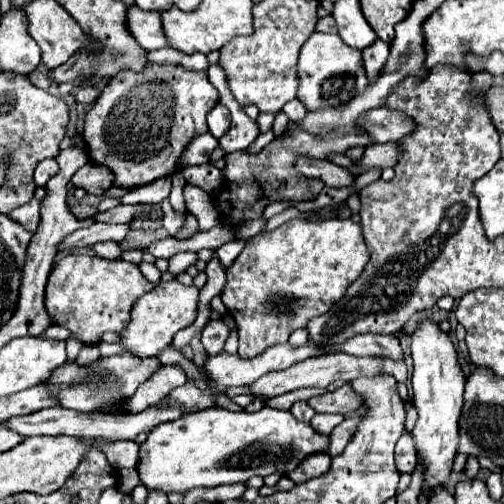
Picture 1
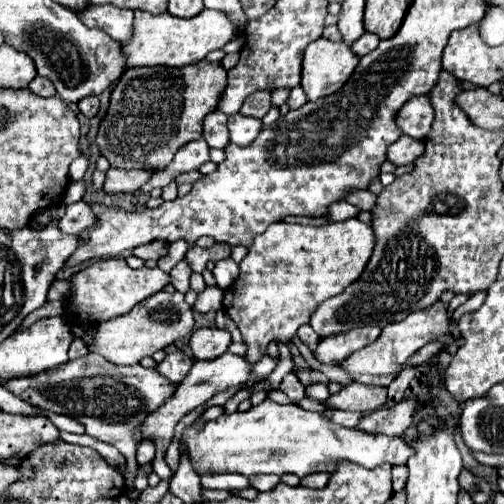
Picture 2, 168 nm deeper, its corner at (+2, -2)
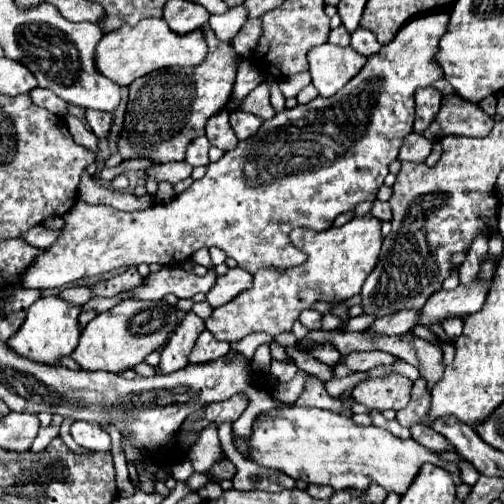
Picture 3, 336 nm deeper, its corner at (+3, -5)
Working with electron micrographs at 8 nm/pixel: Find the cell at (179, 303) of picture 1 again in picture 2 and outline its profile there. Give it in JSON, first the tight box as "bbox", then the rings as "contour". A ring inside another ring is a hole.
{"bbox":[88,292,194,366],"contour":[[[156,292],[154,296],[146,298],[140,302],[130,314],[100,322],[94,326],[96,338],[88,346],[90,352],[96,352],[104,356],[106,360],[122,366],[134,366],[138,364],[144,356],[152,356],[154,352],[174,344],[180,338],[186,338],[192,334],[194,328],[194,316],[192,316],[192,306],[184,300],[182,292]]]}

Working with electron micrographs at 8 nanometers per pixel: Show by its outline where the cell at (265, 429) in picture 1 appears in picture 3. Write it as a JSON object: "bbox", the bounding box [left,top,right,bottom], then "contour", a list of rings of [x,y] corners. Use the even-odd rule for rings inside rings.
{"bbox":[235,405,463,495],"contour":[[[295,405],[289,409],[281,409],[281,411],[273,411],[263,417],[257,417],[257,421],[253,425],[251,439],[243,441],[243,439],[235,437],[235,445],[247,459],[251,459],[263,467],[279,469],[293,479],[303,479],[313,485],[331,485],[335,491],[339,491],[339,489],[367,489],[371,483],[375,483],[375,485],[381,485],[387,493],[405,495],[409,483],[413,483],[413,477],[417,477],[419,467],[423,467],[425,463],[433,463],[433,465],[447,469],[453,475],[455,487],[463,483],[459,467],[455,463],[443,461],[437,453],[429,451],[427,447],[419,445],[417,441],[399,439],[391,431],[379,429],[373,425],[359,427],[353,423],[351,417],[345,417],[335,411],[327,411],[327,409],[317,409],[317,407],[297,407]]]}

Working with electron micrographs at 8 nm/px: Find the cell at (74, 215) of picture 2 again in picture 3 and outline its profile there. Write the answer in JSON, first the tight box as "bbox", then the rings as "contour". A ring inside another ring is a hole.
{"bbox":[21,225,61,249],"contour":[[[35,225],[25,235],[21,235],[21,239],[25,239],[29,245],[33,245],[37,249],[45,249],[45,247],[49,247],[59,237],[59,233],[61,231],[49,231],[49,229],[41,227],[41,225]]]}

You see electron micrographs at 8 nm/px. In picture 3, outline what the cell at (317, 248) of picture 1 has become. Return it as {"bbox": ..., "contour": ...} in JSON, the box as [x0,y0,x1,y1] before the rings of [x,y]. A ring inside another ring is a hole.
{"bbox":[205,215,381,341],"contour":[[[363,215],[363,217],[353,217],[349,223],[345,223],[343,227],[331,227],[325,229],[321,233],[309,231],[309,229],[295,229],[291,231],[291,243],[305,251],[309,255],[307,263],[293,267],[289,271],[275,271],[275,269],[261,269],[259,273],[253,275],[253,287],[243,291],[241,295],[237,295],[233,301],[229,301],[227,305],[213,309],[213,313],[205,323],[207,329],[217,335],[217,339],[221,341],[239,341],[249,333],[269,333],[269,335],[279,335],[283,331],[291,331],[293,323],[297,321],[299,313],[303,309],[309,309],[315,301],[327,301],[327,303],[339,303],[345,301],[353,295],[357,295],[361,291],[361,283],[365,283],[365,279],[369,277],[369,271],[373,271],[373,267],[377,265],[379,253],[381,253],[381,221],[373,215]]]}

